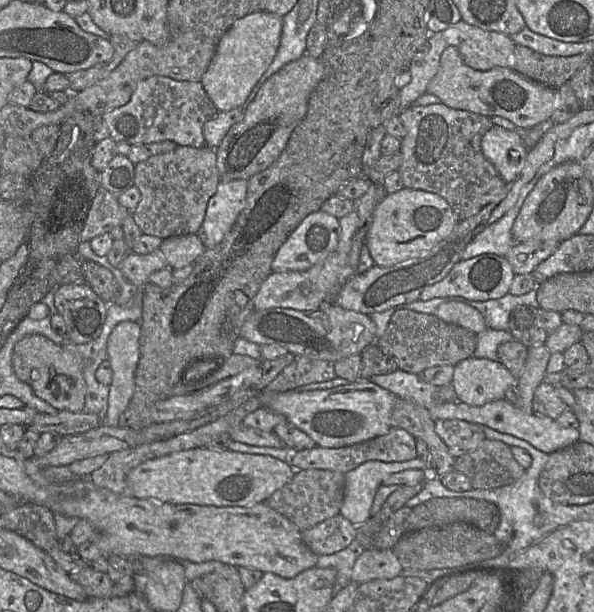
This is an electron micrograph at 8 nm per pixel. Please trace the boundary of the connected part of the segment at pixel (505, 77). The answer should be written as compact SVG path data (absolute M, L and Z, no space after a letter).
M448 46L442 52L438 71L426 92L437 96L450 108L488 117L500 116L519 129L531 129L550 120L557 103L557 89L532 81L507 67L474 70L464 63L454 46Z

